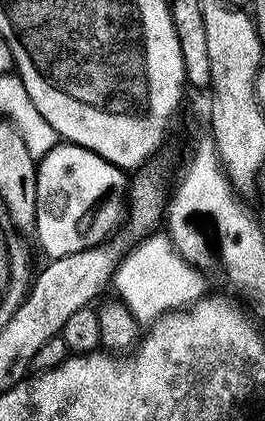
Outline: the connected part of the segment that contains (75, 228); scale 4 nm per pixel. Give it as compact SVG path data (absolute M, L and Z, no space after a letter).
M58 143L37 166L35 238L50 258L103 245L122 228L127 213L127 178L117 165L82 145Z

